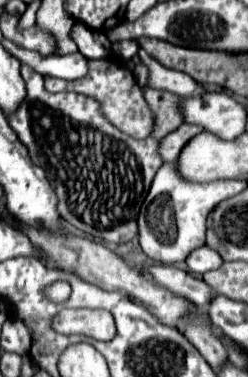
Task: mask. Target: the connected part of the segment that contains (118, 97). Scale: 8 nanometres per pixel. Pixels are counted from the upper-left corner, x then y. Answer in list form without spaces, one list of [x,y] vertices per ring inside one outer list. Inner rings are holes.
[[[110,55],[110,57],[98,59],[98,61],[88,59],[88,73],[78,81],[62,81],[62,79],[56,79],[56,77],[44,77],[44,87],[52,93],[56,93],[56,91],[76,91],[76,93],[94,97],[100,103],[102,115],[112,125],[116,125],[122,133],[126,133],[134,139],[144,139],[152,131],[152,125],[154,125],[152,111],[148,109],[148,105],[144,101],[144,95],[142,95],[142,89],[136,83],[134,75],[130,71],[126,71],[126,67],[122,65],[118,55]]]

